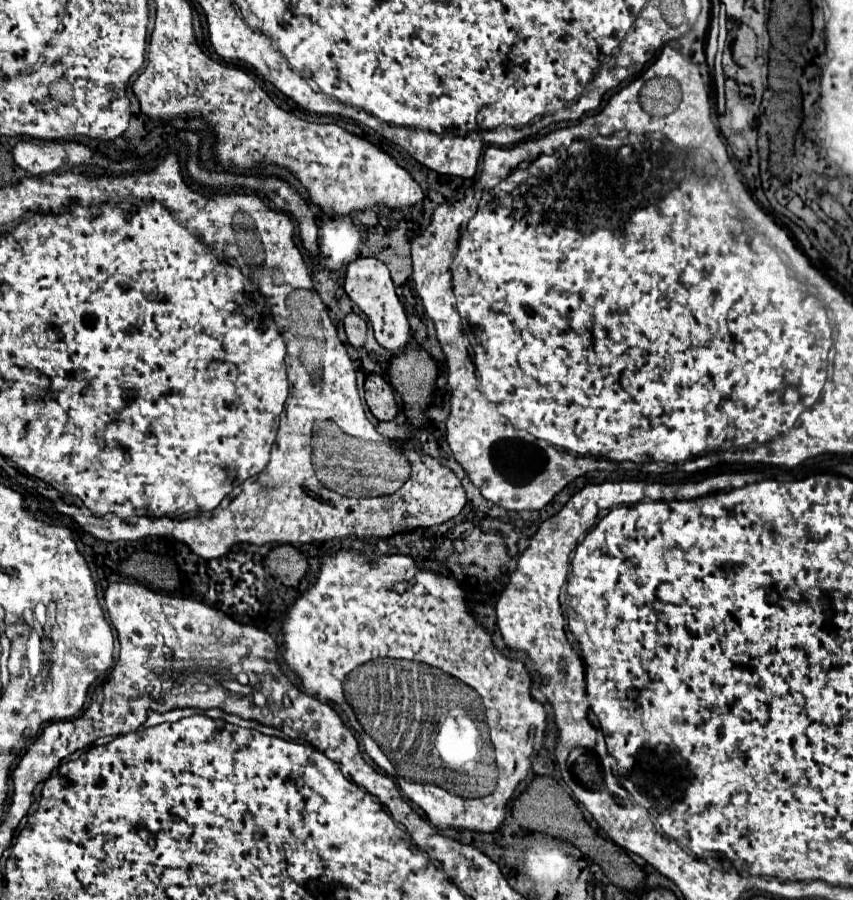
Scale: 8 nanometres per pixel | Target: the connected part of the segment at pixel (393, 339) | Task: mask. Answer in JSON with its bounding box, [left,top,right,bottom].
[344,257,410,351]

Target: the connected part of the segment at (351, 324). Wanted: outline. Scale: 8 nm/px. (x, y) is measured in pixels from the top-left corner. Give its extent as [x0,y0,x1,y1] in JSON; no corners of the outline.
[344,313,366,347]

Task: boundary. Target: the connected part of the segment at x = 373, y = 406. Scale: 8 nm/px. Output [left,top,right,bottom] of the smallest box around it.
[366,375,398,421]

